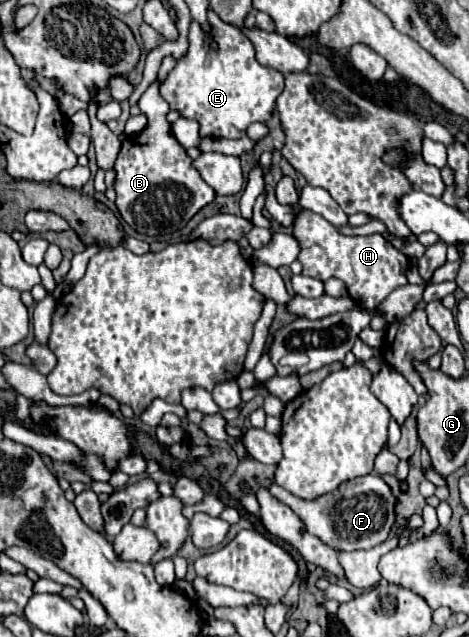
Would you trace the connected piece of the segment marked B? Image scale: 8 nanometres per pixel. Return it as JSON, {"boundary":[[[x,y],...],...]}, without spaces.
{"boundary":[[[155,80],[143,92],[143,96],[139,98],[139,108],[147,116],[149,124],[145,126],[145,130],[141,130],[133,136],[127,136],[121,146],[121,152],[115,162],[115,172],[117,172],[115,204],[117,204],[123,220],[139,234],[145,234],[145,236],[169,234],[169,232],[181,230],[191,220],[191,216],[195,216],[205,204],[209,204],[215,196],[215,190],[211,190],[211,186],[207,186],[203,182],[203,178],[199,178],[199,172],[195,168],[191,168],[191,158],[185,154],[185,150],[179,146],[179,142],[175,142],[175,138],[171,138],[171,124],[165,120],[165,116],[169,112],[169,104],[159,94],[159,80]]]}

